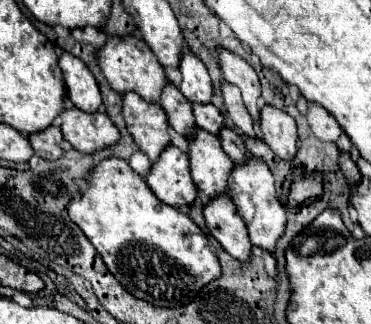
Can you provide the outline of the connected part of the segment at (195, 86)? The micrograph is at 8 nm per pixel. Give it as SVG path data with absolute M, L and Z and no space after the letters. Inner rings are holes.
M184 54L180 62L180 72L182 72L182 84L180 92L196 104L210 104L212 102L212 80L208 76L206 66L202 60L194 54Z

